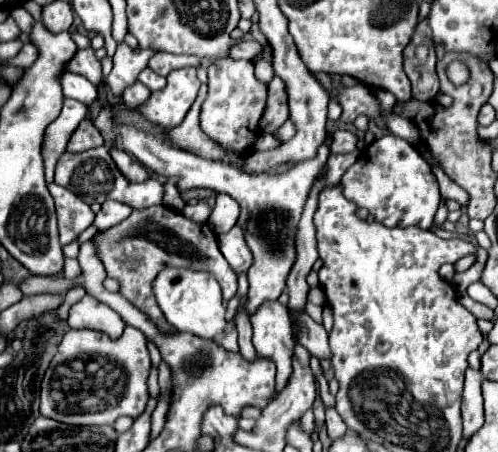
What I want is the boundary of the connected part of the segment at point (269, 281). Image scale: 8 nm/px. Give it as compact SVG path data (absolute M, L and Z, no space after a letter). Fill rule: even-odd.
M123 127L121 141L123 141L125 151L137 157L147 169L167 179L177 179L179 191L203 187L215 193L227 193L241 205L241 217L237 225L241 225L241 229L245 231L247 245L255 257L253 265L249 267L249 293L247 293L247 303L243 305L243 309L247 311L247 315L253 315L259 309L259 305L263 305L265 301L277 301L285 289L287 273L295 261L293 237L297 231L297 223L299 223L305 199L321 167L325 165L329 157L327 143L319 145L315 159L309 159L307 163L297 163L287 173L269 177L269 175L247 175L235 167L199 159L191 153L175 149L169 143L163 143L163 139L159 137L147 135L143 131L135 131L131 127Z

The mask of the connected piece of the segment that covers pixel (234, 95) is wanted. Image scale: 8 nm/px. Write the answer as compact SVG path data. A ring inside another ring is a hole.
M219 57L209 67L209 95L201 107L201 129L207 133L213 141L221 143L223 147L251 153L253 141L259 133L259 119L265 109L267 99L267 85L259 83L253 75L253 63L251 61L235 61L231 57Z

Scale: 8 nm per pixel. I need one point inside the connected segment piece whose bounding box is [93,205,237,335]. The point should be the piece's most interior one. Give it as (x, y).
(133, 252)

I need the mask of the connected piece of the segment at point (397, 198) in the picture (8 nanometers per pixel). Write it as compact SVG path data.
M391 133L373 141L373 151L363 151L355 165L345 171L341 179L343 195L357 207L369 209L369 213L387 227L421 227L433 225L435 211L439 207L439 185L419 151L411 143Z

